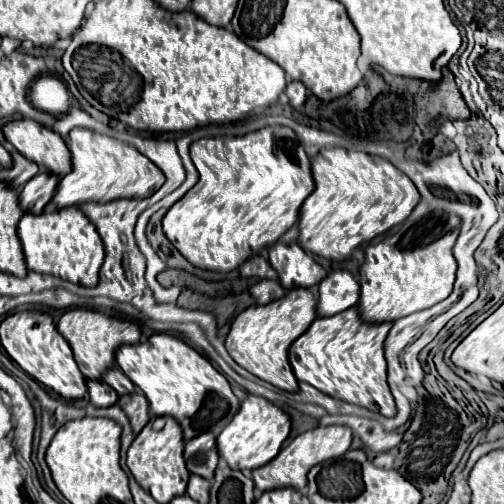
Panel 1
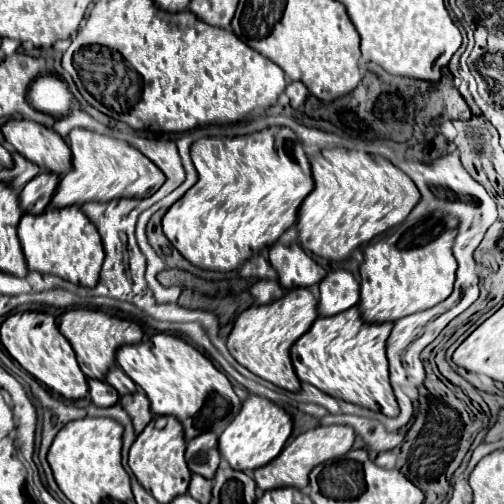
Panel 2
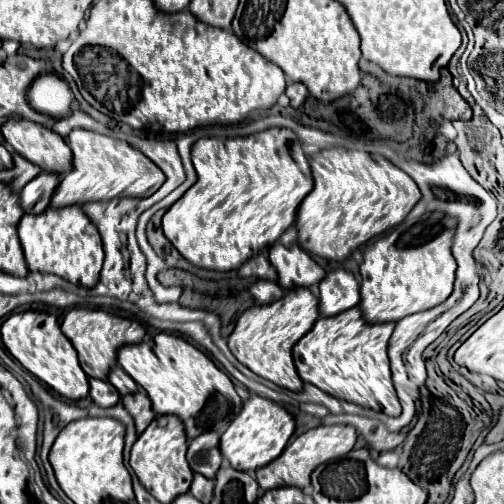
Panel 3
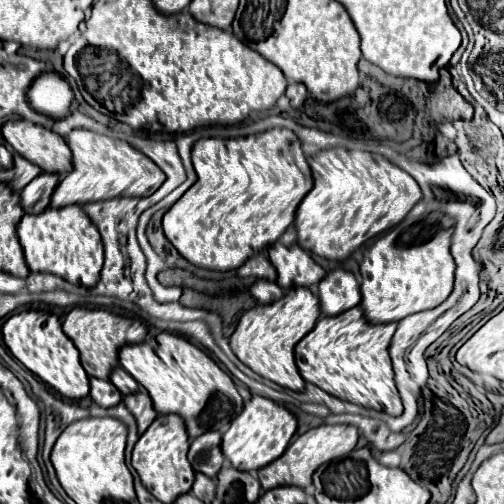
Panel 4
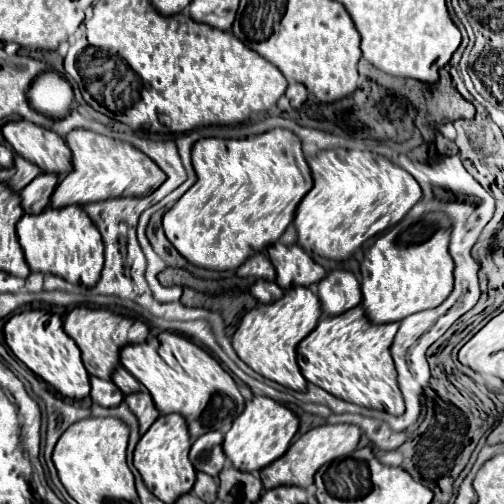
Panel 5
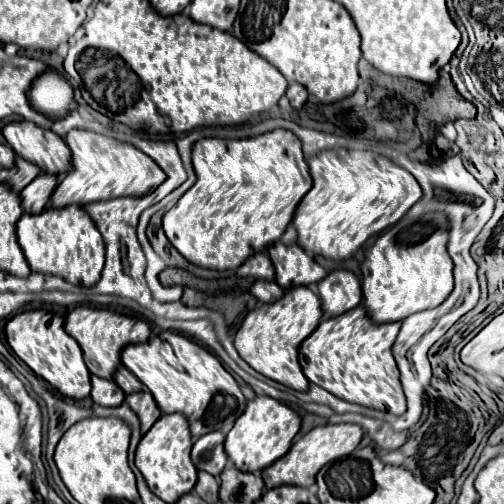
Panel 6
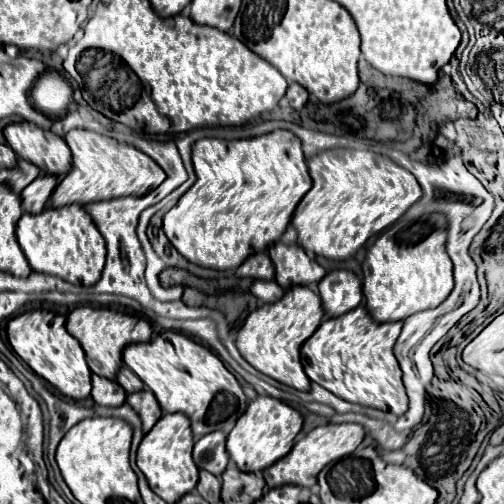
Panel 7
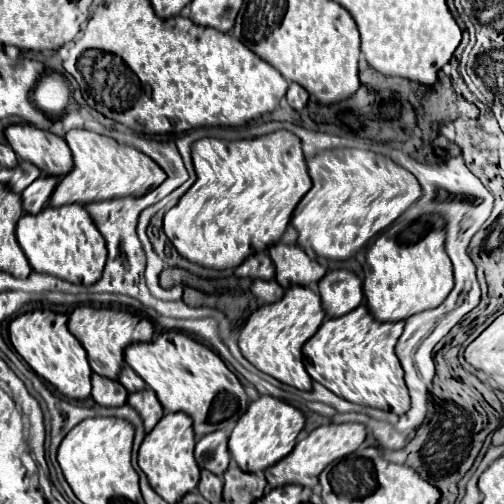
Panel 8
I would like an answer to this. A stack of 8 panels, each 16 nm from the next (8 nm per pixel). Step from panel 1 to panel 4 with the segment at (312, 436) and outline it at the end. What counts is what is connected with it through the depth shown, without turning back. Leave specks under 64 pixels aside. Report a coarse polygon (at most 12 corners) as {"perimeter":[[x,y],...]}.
{"perimeter":[[318,426],[258,470],[262,490],[310,486],[324,462],[348,456],[354,426]]}

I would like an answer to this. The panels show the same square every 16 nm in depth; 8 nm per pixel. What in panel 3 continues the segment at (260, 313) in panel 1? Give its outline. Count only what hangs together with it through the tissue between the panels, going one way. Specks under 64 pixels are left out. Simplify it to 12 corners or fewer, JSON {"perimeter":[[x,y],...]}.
{"perimeter":[[292,288],[242,312],[228,348],[260,378],[302,390],[292,346],[318,300]]}

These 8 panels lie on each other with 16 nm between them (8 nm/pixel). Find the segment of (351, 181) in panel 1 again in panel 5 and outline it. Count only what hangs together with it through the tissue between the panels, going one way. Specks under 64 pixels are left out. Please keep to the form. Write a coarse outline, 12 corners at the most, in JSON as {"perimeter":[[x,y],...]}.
{"perimeter":[[374,152],[308,158],[298,244],[350,258],[422,198]]}

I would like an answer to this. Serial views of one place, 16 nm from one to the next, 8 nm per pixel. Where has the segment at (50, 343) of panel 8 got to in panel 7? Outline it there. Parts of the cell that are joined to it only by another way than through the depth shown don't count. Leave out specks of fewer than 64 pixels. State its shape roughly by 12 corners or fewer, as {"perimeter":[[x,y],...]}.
{"perimeter":[[14,316],[12,350],[60,394],[90,394],[90,370],[66,318]]}

